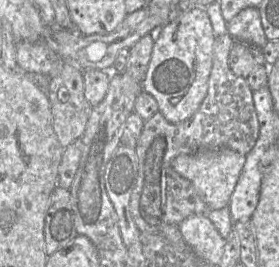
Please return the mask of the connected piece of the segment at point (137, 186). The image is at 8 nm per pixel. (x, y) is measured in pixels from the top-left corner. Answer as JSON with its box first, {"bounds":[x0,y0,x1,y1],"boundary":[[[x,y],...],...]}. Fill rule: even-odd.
{"bounds":[130,34,259,233],"boundary":[[[228,34],[215,38],[212,69],[208,80],[208,91],[195,114],[177,124],[168,122],[160,111],[144,122],[141,135],[135,147],[137,175],[130,196],[132,218],[141,233],[154,233],[171,224],[179,225],[192,215],[206,215],[207,206],[188,179],[180,176],[171,167],[172,160],[181,154],[194,154],[200,151],[228,148],[246,155],[255,145],[259,134],[259,123],[252,93],[246,78],[236,76],[229,67],[229,53],[235,40]]]}

